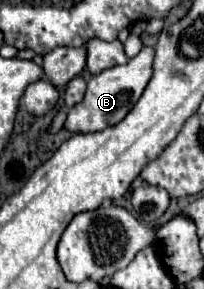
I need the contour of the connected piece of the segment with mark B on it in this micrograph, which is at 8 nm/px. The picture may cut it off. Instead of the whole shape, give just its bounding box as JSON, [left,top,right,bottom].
[65,46,155,132]

